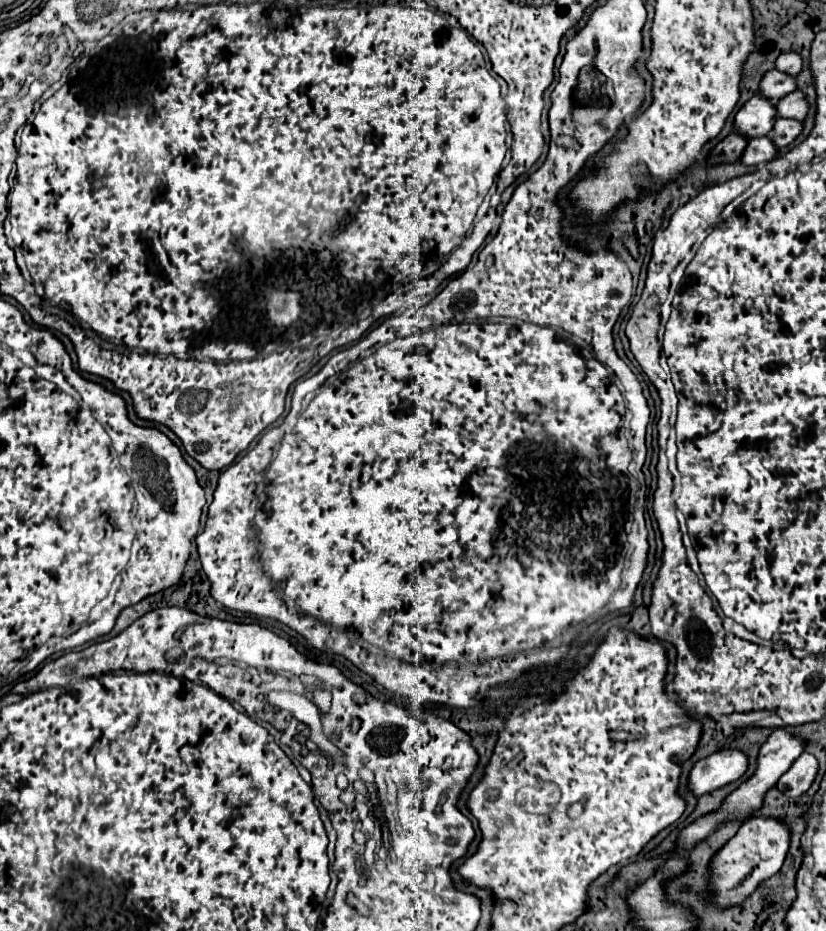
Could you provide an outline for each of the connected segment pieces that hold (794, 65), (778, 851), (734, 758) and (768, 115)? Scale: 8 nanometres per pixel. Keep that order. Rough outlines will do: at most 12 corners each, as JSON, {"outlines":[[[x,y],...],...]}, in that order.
{"outlines":[[[782,54],[776,68],[790,76],[802,70],[798,54]],[[752,816],[714,856],[716,902],[734,906],[790,848],[782,818]],[[720,750],[690,772],[696,796],[736,782],[748,770],[740,750]],[[754,96],[740,108],[734,124],[740,134],[770,134],[776,106]]]}

